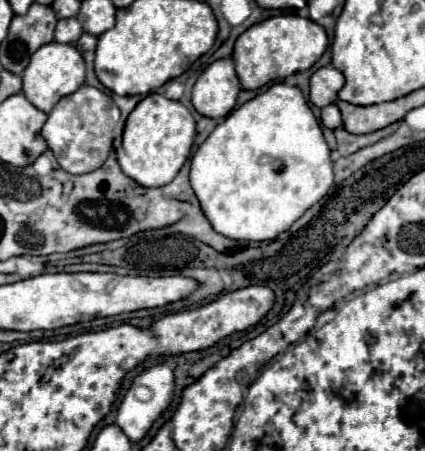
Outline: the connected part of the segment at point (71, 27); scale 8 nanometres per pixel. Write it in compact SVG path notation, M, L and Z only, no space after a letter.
M64 18L64 20L58 20L58 26L56 26L56 42L60 44L76 44L78 38L82 36L82 26L76 18Z

